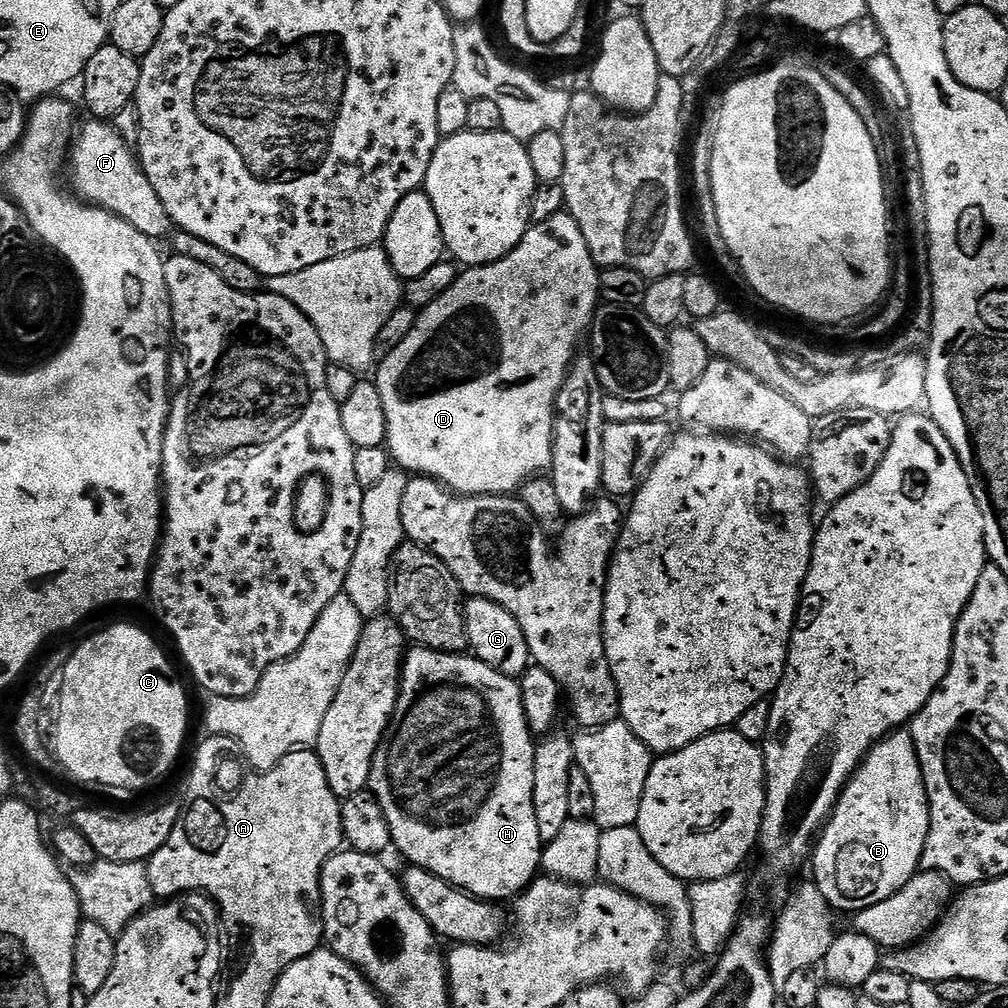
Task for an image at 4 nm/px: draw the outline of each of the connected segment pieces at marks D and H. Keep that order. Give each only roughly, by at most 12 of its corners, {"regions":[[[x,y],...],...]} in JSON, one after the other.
{"regions":[[[567,211],[419,309],[386,447],[462,496],[552,467],[601,269]],[[412,646],[372,759],[409,865],[541,871],[519,683]]]}

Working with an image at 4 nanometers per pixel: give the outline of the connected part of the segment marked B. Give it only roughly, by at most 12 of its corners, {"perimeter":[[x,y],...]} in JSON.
{"perimeter":[[912,733],[869,750],[810,856],[855,914],[916,875],[930,810]]}

